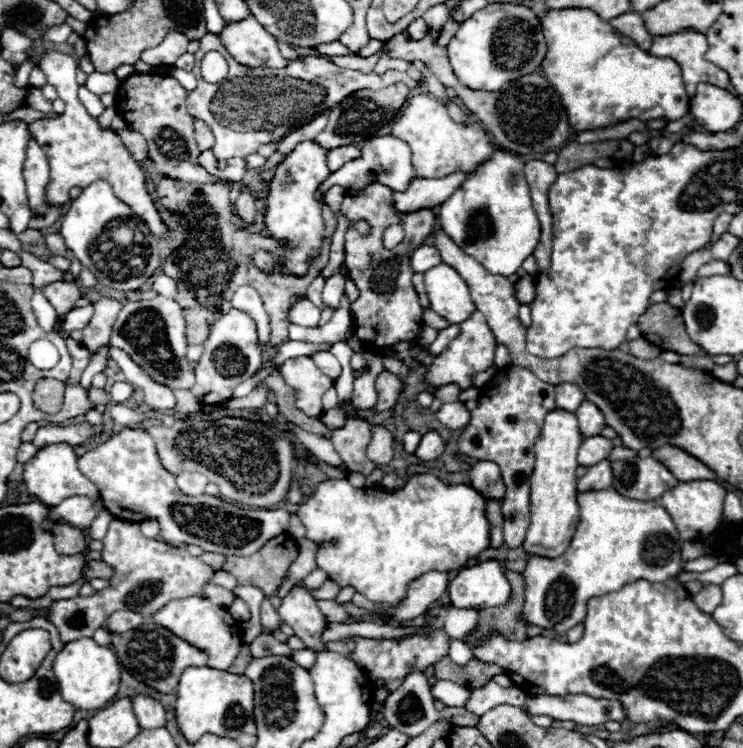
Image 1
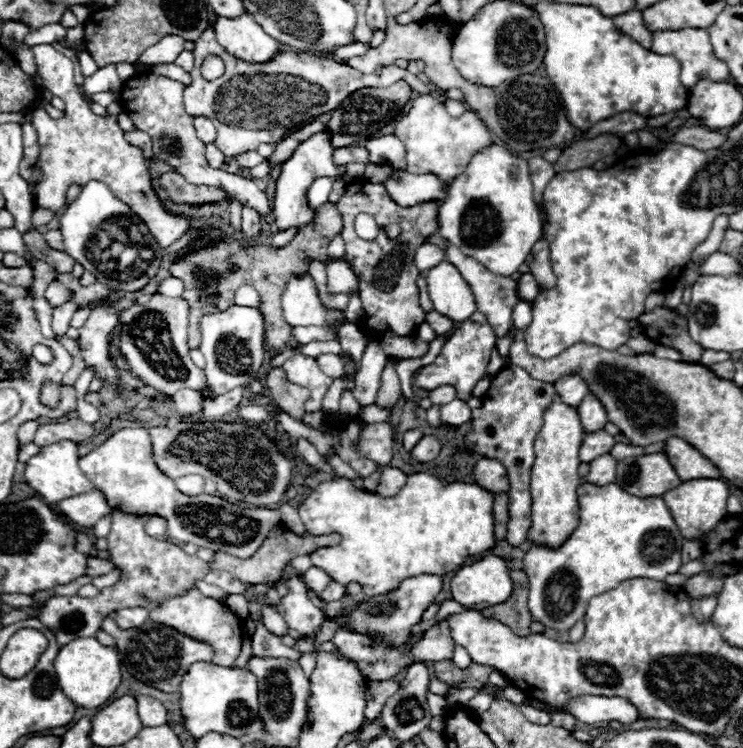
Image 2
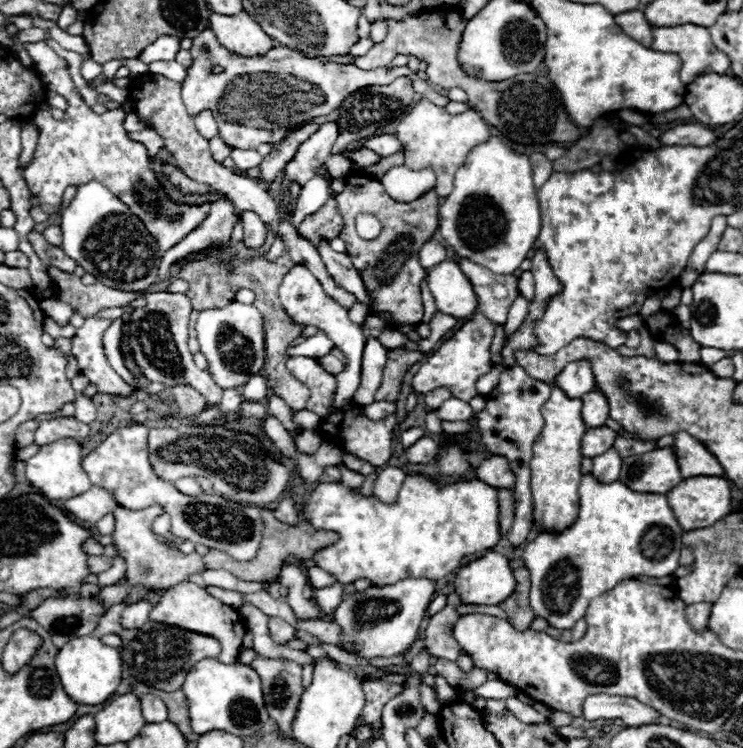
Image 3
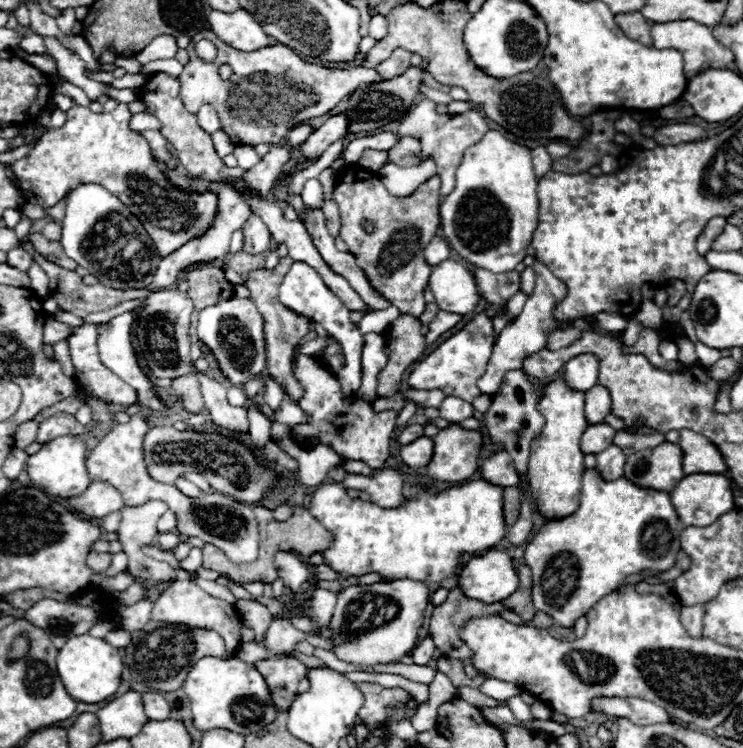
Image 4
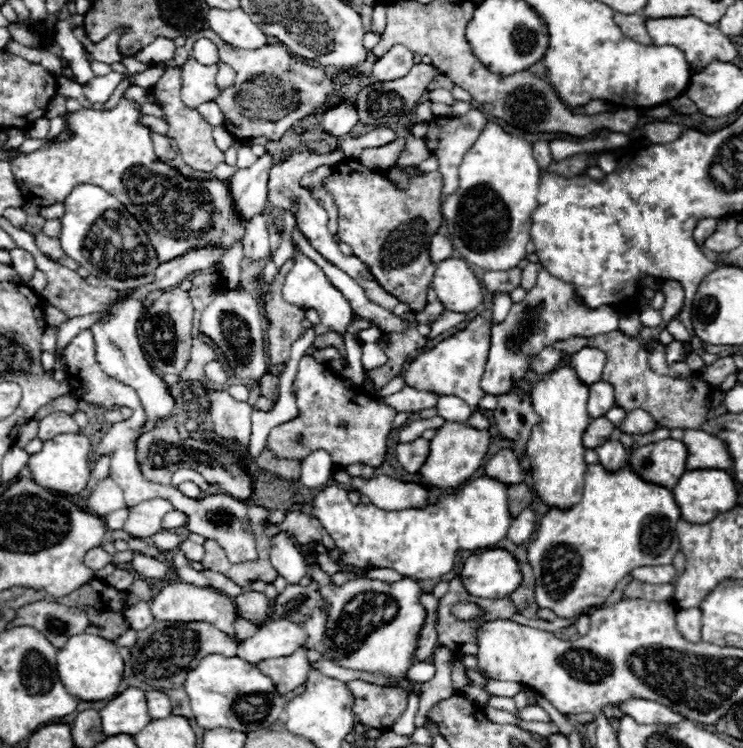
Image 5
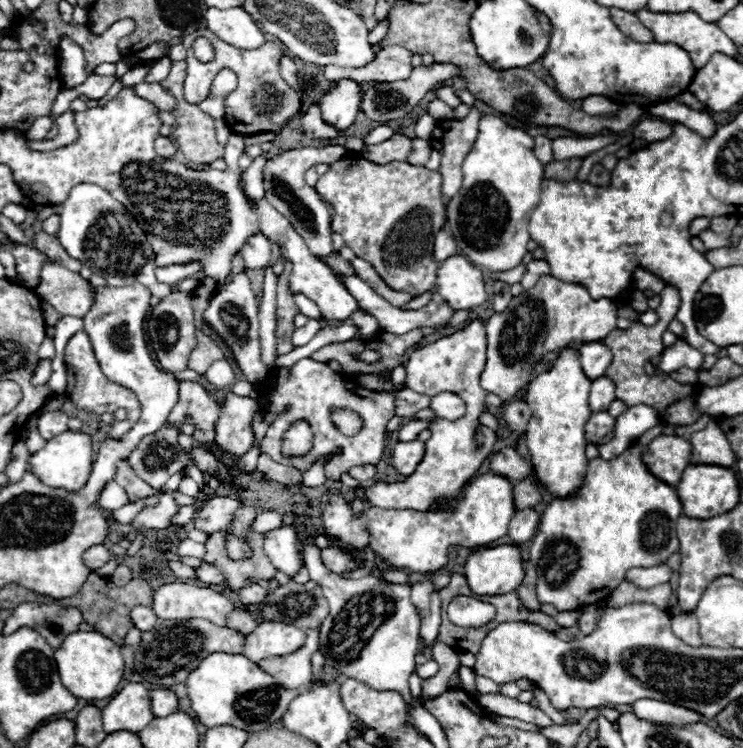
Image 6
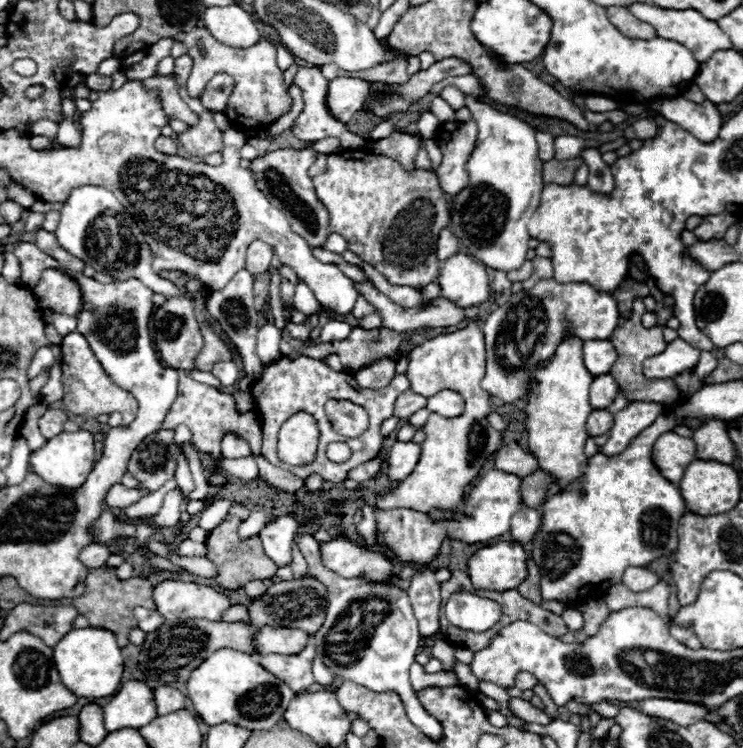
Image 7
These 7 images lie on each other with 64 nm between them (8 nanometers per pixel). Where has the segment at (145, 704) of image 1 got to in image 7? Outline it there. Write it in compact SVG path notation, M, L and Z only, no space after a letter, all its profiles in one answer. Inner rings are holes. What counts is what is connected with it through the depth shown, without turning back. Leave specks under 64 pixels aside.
M160 686L154 690L154 702L158 716L184 708L184 694L172 686Z

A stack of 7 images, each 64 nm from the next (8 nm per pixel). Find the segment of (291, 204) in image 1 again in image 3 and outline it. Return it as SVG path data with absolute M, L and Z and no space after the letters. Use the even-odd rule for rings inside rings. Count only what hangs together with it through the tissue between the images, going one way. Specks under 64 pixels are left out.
M326 122L320 126L316 134L312 134L302 146L298 146L294 158L284 168L284 180L282 180L282 198L280 198L280 210L284 220L292 220L292 214L288 212L290 206L290 184L296 180L300 186L304 186L310 178L316 176L316 170L320 166L326 168L326 172L332 178L346 178L350 174L352 162L346 158L336 158L332 154L332 144L336 142L338 128L336 122Z

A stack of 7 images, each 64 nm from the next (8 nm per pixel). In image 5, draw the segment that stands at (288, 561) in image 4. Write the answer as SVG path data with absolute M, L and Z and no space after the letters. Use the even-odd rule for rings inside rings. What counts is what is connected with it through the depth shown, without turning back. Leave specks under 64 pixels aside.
M286 534L274 536L270 562L278 570L278 574L286 578L288 584L298 584L308 574L308 562L304 554L296 548L296 544Z

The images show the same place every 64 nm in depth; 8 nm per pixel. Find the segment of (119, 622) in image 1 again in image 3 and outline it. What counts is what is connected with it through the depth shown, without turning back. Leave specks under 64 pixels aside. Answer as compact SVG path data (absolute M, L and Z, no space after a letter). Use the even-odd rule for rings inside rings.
M138 602L138 604L130 604L122 610L122 618L120 624L122 628L138 628L142 624L146 624L148 614L150 614L152 604L150 602Z

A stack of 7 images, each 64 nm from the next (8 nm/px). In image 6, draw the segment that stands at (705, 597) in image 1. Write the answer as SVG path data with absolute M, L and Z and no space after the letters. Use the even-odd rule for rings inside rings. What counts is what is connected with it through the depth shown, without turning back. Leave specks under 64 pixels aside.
M684 612L672 618L672 630L690 646L700 646L700 632L698 632L698 622L694 612Z

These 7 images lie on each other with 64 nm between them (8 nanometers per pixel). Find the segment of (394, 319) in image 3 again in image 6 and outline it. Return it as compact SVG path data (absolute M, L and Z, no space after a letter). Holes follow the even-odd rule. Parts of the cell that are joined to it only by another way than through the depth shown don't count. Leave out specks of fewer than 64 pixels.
M346 154L338 162L330 164L330 170L316 182L316 192L324 200L328 200L336 212L332 232L338 232L358 258L370 262L372 268L378 272L378 276L392 290L404 290L414 298L434 288L436 282L438 264L434 262L432 256L434 240L430 238L434 238L434 234L440 232L440 228L446 222L444 196L440 188L442 188L442 176L438 172L426 170L424 166L412 166L406 162L390 162L386 166L378 166L366 162L358 154Z

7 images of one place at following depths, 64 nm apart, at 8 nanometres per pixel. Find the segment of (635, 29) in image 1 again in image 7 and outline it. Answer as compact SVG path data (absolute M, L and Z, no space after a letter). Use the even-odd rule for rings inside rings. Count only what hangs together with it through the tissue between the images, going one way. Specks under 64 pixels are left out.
M610 6L608 8L608 18L610 22L628 38L640 38L640 40L650 40L656 36L654 28L650 24L640 22L636 16L632 16L626 8L620 6Z

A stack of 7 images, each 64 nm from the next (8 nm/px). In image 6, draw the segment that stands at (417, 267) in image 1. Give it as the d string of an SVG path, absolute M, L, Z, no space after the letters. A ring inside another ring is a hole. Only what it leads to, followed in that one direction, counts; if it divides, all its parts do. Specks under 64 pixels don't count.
M440 230L434 236L434 260L436 262L444 262L446 258L454 256L458 252L454 238L450 238L450 234L446 234L444 230Z

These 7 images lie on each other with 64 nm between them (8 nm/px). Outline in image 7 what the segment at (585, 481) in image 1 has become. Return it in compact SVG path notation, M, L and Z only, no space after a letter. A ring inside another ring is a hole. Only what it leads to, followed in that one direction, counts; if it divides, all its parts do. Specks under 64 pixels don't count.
M654 402L628 404L624 410L614 414L610 440L604 446L600 446L600 452L606 456L620 454L632 442L632 438L636 438L642 430L646 430L662 412L664 412L662 406Z

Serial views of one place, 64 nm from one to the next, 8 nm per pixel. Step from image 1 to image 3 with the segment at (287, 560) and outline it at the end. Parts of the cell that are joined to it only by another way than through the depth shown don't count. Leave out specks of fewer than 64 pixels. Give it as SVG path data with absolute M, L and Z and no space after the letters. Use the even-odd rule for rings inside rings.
M262 512L262 518L264 518L264 538L262 538L260 550L258 550L258 554L256 554L254 560L250 560L250 562L238 562L238 560L230 558L222 550L210 550L204 556L206 568L210 568L210 570L222 568L222 570L228 570L230 574L234 574L240 580L246 580L246 582L268 582L270 584L270 582L278 580L280 570L282 570L282 564L284 564L286 558L290 558L290 556L296 556L296 558L312 558L316 550L326 548L326 546L332 546L332 544L338 542L338 534L334 534L334 532L316 532L308 522L304 522L302 516L300 516L300 526L282 524L282 522L278 522L272 516L272 512Z

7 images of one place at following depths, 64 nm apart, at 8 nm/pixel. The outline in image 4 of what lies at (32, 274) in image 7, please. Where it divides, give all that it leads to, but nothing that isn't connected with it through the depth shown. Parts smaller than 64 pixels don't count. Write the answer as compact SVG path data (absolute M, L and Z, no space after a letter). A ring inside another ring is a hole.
M14 248L14 250L8 252L8 262L6 264L26 272L30 268L30 264L32 264L32 256L26 250L22 250L22 248Z

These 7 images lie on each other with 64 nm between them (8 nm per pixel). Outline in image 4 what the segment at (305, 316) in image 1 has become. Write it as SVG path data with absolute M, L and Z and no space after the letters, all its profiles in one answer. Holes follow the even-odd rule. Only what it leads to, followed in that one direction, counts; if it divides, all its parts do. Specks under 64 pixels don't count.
M298 262L298 268L292 268L286 276L284 282L280 284L280 302L284 306L288 306L292 312L306 316L310 322L318 322L322 324L322 328L342 346L346 364L344 368L336 374L342 394L344 396L352 396L362 380L362 366L360 366L360 356L362 356L362 346L364 346L364 338L362 332L356 328L356 324L350 322L350 310L346 306L342 306L340 298L334 296L330 290L326 290L322 278L304 262Z

